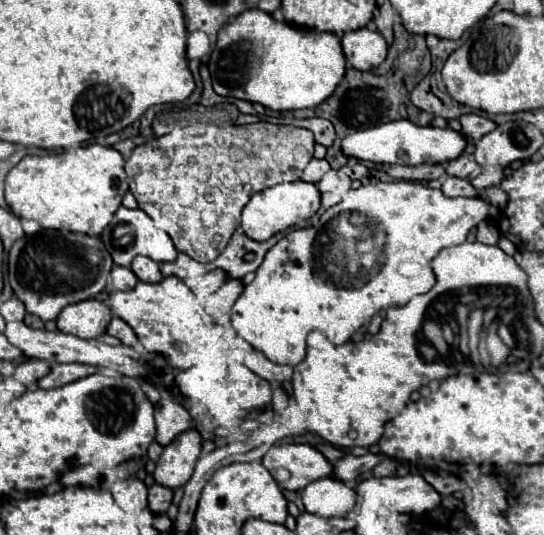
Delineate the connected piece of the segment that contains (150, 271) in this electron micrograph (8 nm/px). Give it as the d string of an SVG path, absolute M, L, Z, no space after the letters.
M136 256L132 260L130 268L142 282L160 282L162 280L162 272L158 268L158 262L154 262L146 256Z

